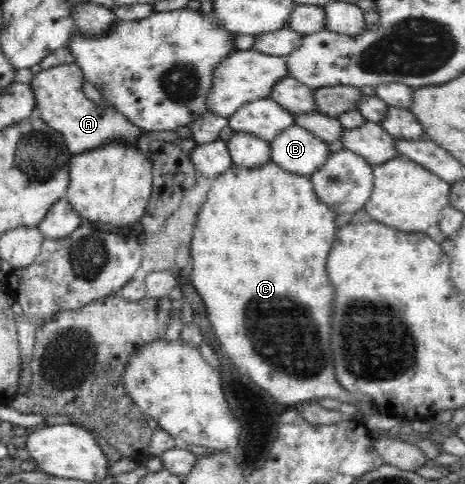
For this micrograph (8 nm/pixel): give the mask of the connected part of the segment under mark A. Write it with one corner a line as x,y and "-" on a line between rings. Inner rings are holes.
75,62
38,72
30,83
36,100
35,114
52,129
63,134
71,154
88,151
116,140
132,144
132,146
136,145
141,128
132,124
116,108
96,104
86,98
82,92
84,80
86,79
83,71

